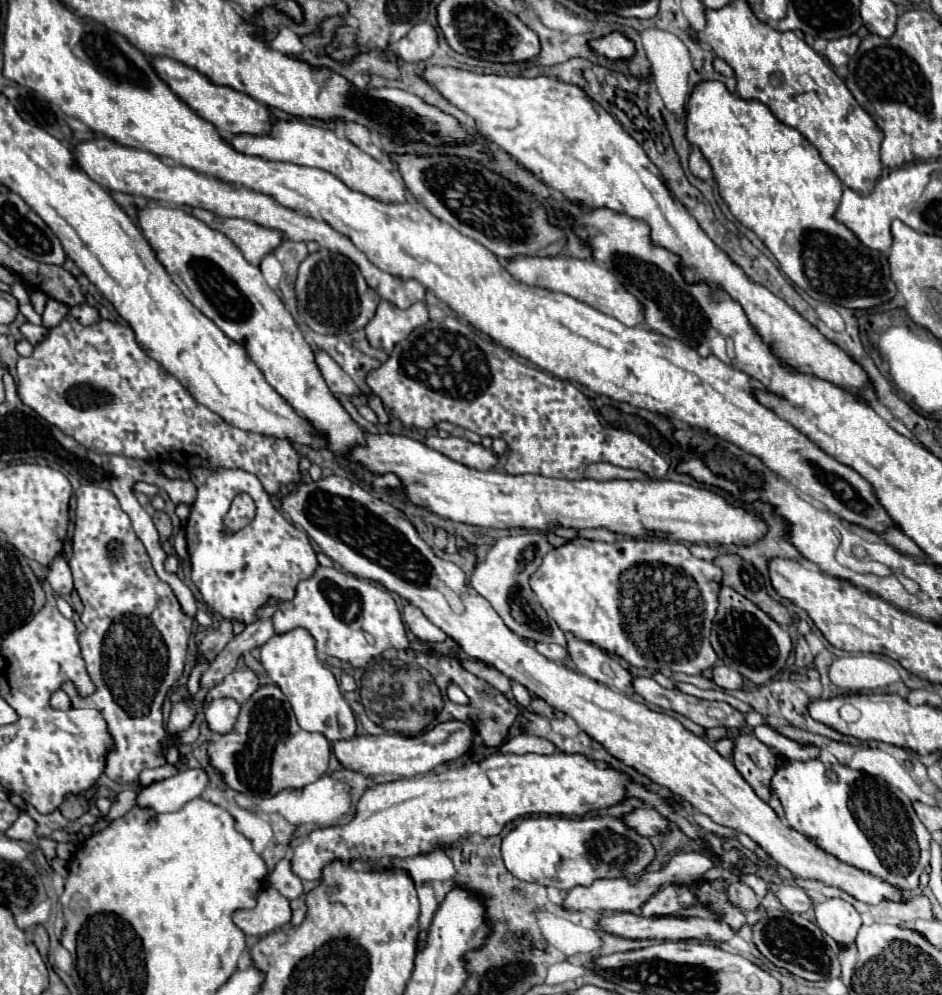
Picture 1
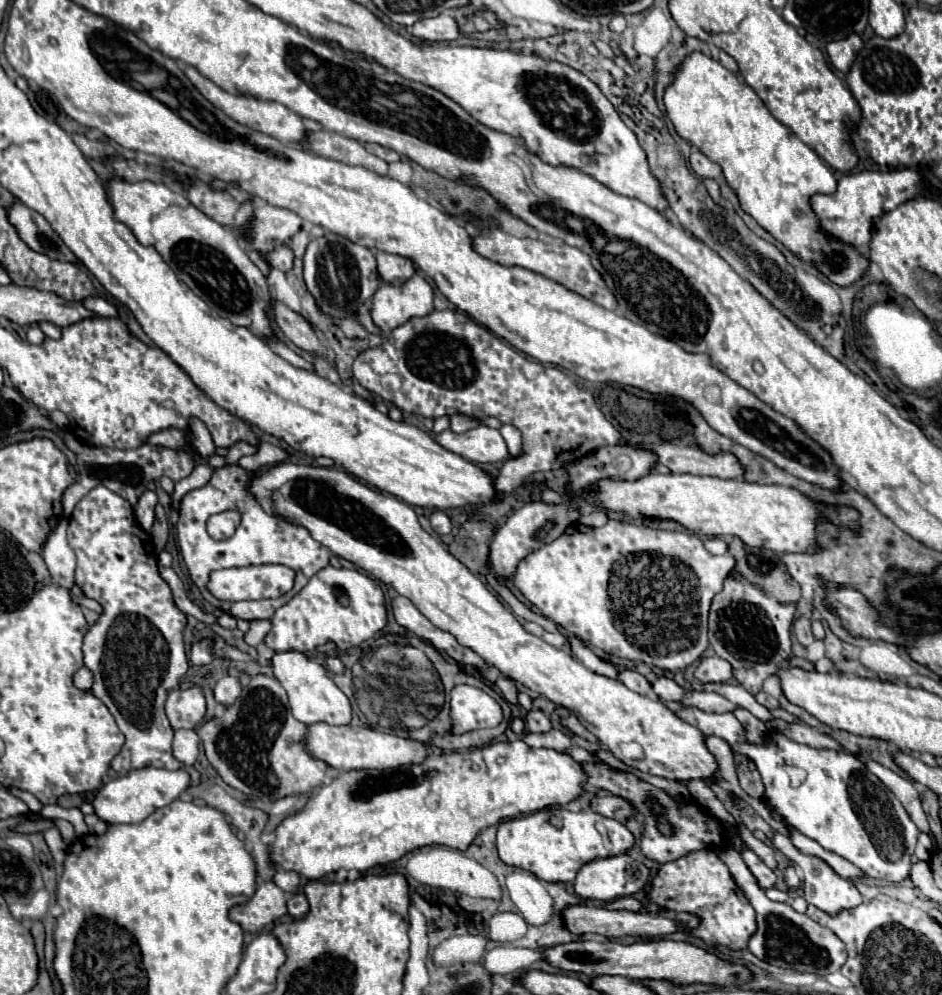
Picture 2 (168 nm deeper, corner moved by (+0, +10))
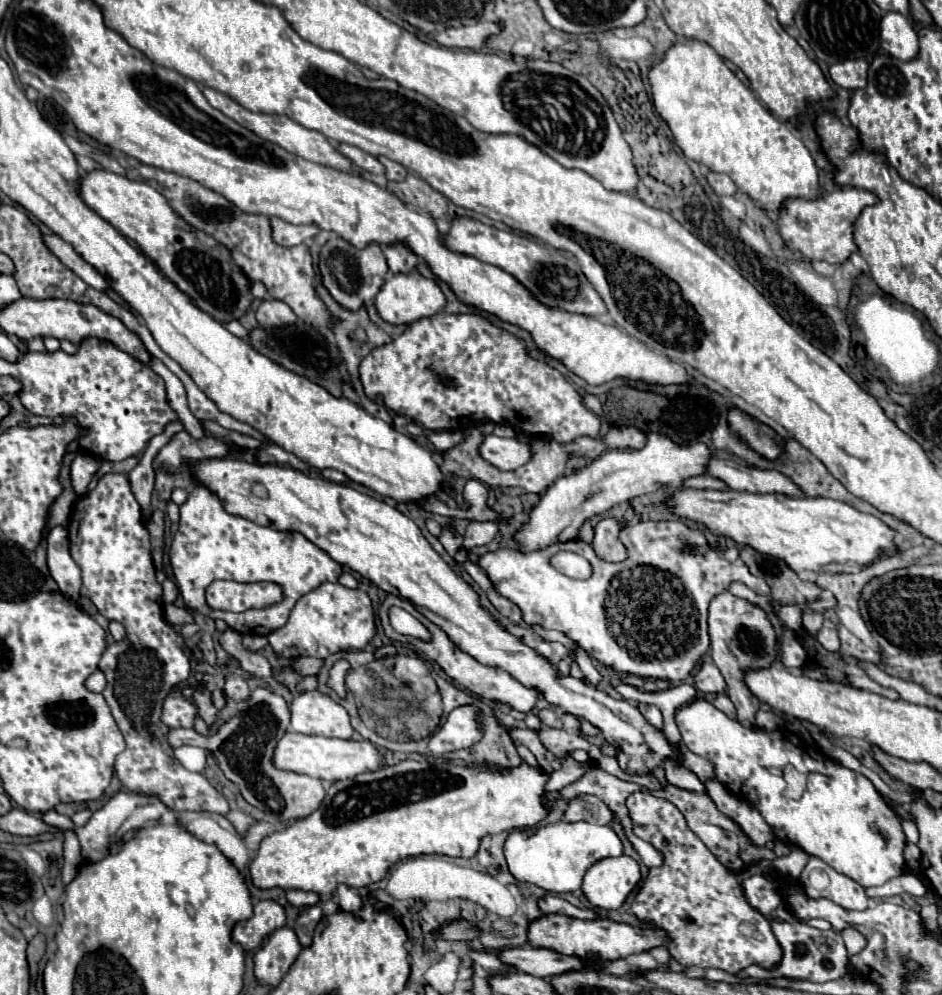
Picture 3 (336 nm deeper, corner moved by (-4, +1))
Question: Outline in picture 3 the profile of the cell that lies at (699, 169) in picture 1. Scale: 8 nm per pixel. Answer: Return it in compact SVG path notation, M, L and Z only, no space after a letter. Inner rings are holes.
M707 172L707 182L709 182L709 186L715 190L715 194L717 196L733 196L735 194L735 190L737 190L737 186L733 184L733 180L727 176L727 174L717 174L717 172Z

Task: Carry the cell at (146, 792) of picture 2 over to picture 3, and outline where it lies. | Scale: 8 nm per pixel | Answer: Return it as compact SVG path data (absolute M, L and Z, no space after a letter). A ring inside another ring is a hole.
M125 790L117 792L115 796L109 798L109 802L101 810L93 812L91 820L85 826L75 828L75 834L77 834L79 842L81 842L83 858L91 860L91 862L101 860L109 852L109 844L121 840L125 832L141 828L145 822L159 820L165 812L169 812L169 808L155 794L135 794L135 792L125 792Z

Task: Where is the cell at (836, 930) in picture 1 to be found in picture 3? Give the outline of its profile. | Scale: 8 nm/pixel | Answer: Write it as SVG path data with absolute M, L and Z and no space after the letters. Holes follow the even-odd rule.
M817 856L809 858L799 876L799 882L805 894L813 900L827 898L847 910L865 910L869 906L869 898L865 896L863 886L853 882L845 874L839 874Z

